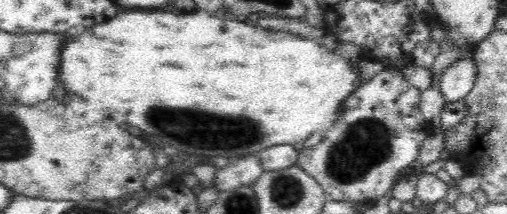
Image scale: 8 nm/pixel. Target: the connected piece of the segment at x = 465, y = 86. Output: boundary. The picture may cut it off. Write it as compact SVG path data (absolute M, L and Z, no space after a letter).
M470 59L458 60L451 65L441 77L440 86L446 103L462 101L464 97L471 93L475 87L475 81L479 75L477 63Z

